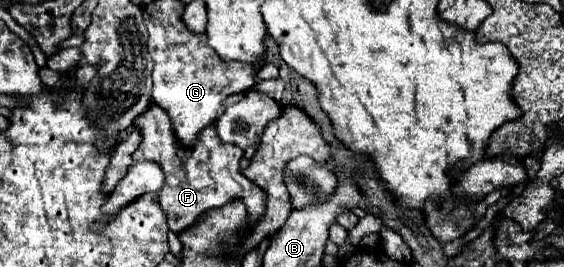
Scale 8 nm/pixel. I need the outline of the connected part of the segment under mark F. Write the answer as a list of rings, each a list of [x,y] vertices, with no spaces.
[[[152,103],[144,113],[138,115],[134,119],[134,125],[138,125],[142,143],[132,159],[158,161],[158,165],[162,165],[166,173],[166,185],[160,189],[160,207],[164,209],[168,227],[172,231],[180,233],[182,229],[198,221],[200,215],[204,215],[208,209],[222,207],[232,199],[254,203],[254,211],[250,211],[250,223],[254,223],[264,213],[266,195],[262,195],[262,191],[240,173],[240,159],[244,151],[234,143],[222,143],[216,133],[216,123],[210,123],[210,127],[202,129],[196,143],[190,147],[184,147],[176,141],[168,113],[156,103]]]

